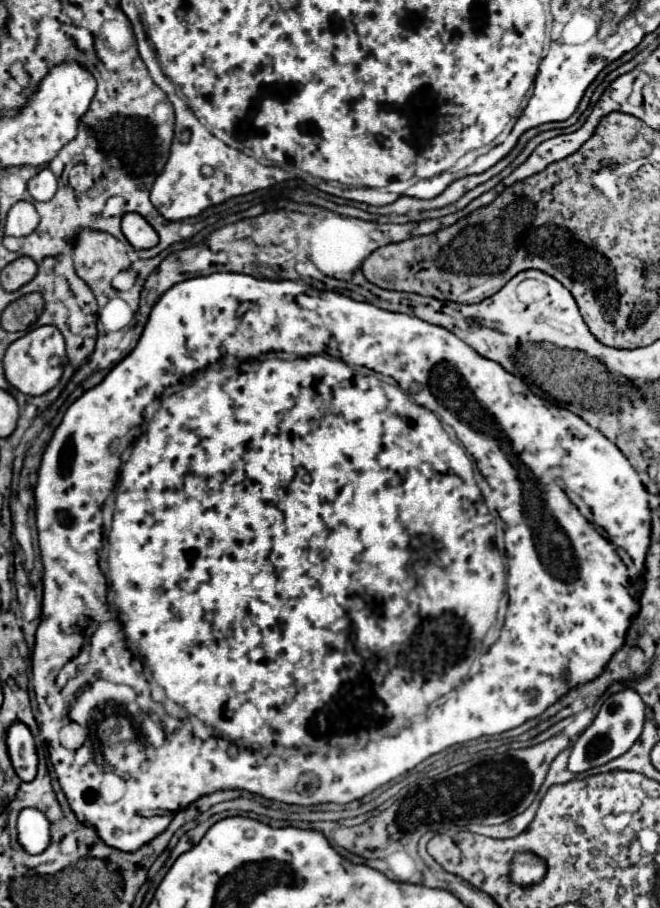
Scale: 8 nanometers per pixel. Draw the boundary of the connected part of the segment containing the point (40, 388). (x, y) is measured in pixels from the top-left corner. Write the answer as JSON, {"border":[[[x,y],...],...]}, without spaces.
{"border":[[[43,325],[43,327],[27,331],[23,337],[19,337],[17,341],[13,341],[9,345],[9,349],[5,351],[5,357],[3,357],[3,367],[5,367],[7,381],[15,389],[19,389],[21,393],[27,393],[27,395],[43,395],[49,389],[53,389],[57,385],[57,381],[61,379],[65,361],[67,361],[65,341],[63,341],[61,331],[53,325]]]}

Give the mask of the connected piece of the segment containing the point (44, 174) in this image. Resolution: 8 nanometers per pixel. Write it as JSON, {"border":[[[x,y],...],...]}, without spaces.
{"border":[[[41,169],[33,179],[29,179],[27,189],[35,201],[49,201],[57,193],[57,177],[51,169]]]}

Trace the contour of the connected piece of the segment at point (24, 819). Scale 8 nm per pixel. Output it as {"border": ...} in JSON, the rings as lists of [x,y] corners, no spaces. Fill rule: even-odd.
{"border":[[[23,809],[19,813],[17,833],[19,833],[19,843],[27,853],[43,853],[51,843],[49,821],[37,809]]]}

